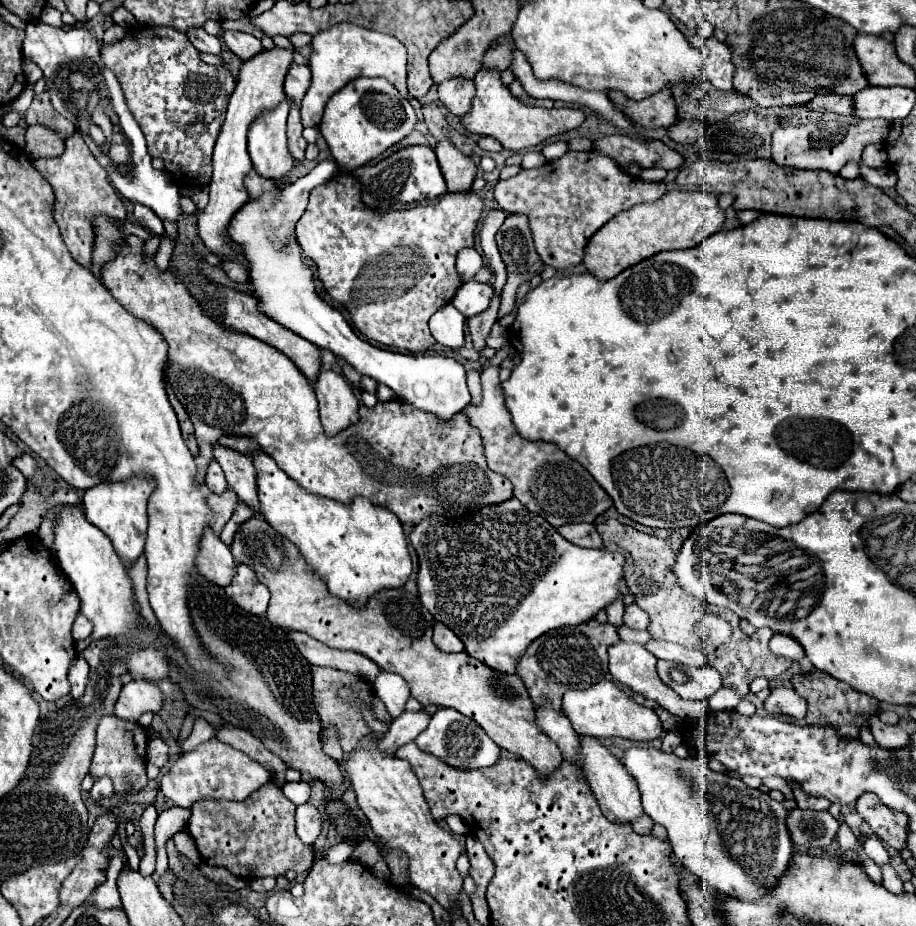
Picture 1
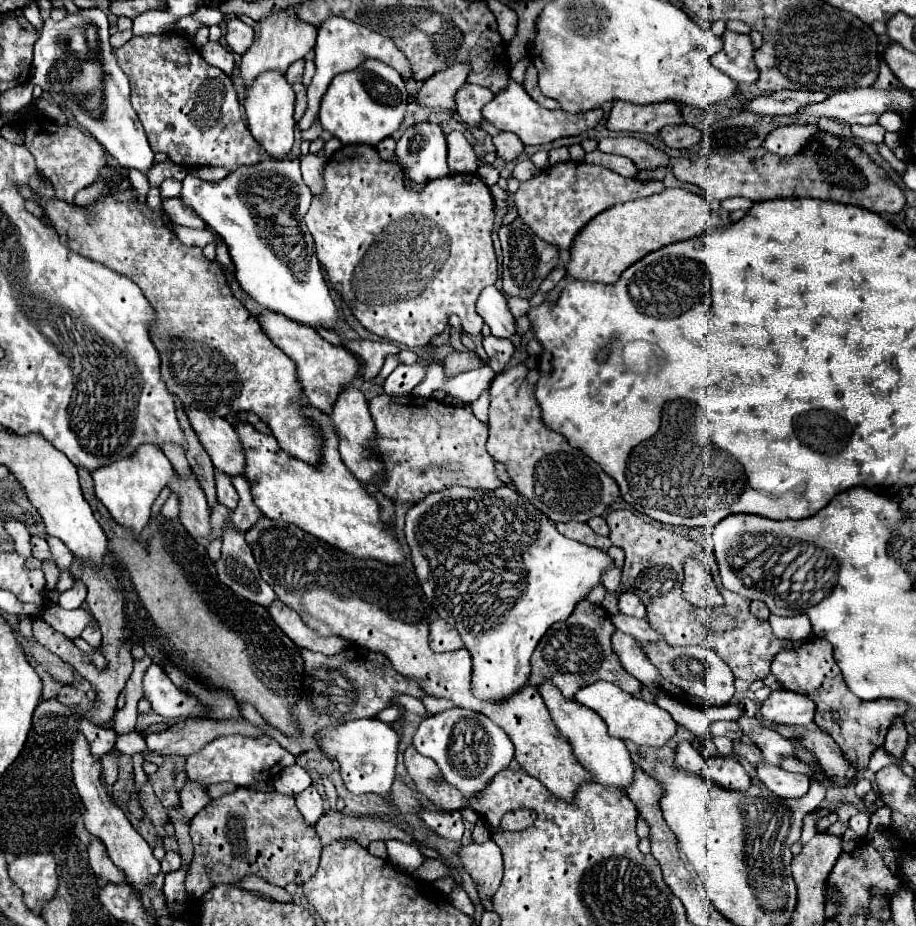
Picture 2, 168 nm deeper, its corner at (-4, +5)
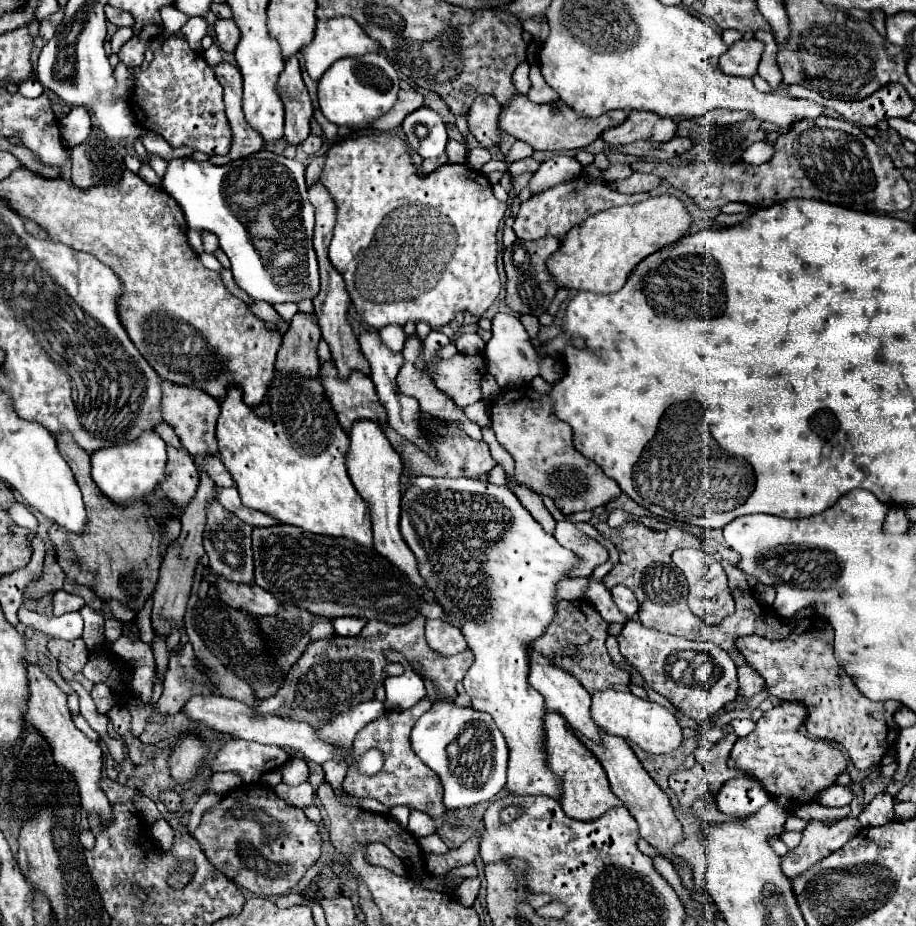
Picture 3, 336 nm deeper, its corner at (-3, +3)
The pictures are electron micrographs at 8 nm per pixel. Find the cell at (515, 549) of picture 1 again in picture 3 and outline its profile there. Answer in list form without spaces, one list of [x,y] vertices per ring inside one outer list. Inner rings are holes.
[[[471,477],[411,479],[401,497],[399,529],[405,543],[417,557],[421,577],[427,581],[433,595],[441,601],[443,611],[451,613],[463,623],[461,633],[465,635],[467,645],[475,655],[475,663],[469,667],[463,685],[471,697],[471,707],[489,713],[507,741],[509,767],[505,789],[513,795],[547,795],[559,801],[563,795],[563,785],[547,765],[547,707],[543,695],[531,689],[527,683],[527,647],[533,639],[543,635],[543,629],[555,615],[555,583],[559,577],[567,577],[567,571],[571,571],[579,559],[575,559],[575,553],[561,547],[553,535],[543,531],[543,527],[519,503],[511,489],[475,481]]]

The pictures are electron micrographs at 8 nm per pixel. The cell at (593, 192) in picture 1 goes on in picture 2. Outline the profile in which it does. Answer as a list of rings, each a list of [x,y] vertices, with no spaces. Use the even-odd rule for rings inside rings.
[[[566,161],[550,165],[542,169],[538,175],[530,177],[528,181],[522,181],[518,191],[512,193],[512,203],[518,209],[520,219],[542,241],[554,245],[562,253],[568,253],[572,249],[576,235],[588,225],[590,219],[594,219],[596,215],[618,203],[662,193],[664,189],[666,187],[662,181],[642,183],[638,179],[626,179],[600,165],[590,165],[584,161]]]

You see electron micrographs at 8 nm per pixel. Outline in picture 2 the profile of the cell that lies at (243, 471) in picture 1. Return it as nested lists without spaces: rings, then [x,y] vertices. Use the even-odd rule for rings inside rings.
[[[184,407],[184,411],[214,467],[228,475],[244,475],[244,449],[234,427],[218,415],[192,411],[192,407]]]

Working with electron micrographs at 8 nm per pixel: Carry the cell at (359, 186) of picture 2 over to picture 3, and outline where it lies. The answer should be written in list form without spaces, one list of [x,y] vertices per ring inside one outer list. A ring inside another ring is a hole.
[[[367,133],[367,135],[359,135],[337,141],[329,151],[327,151],[327,159],[325,159],[325,167],[321,171],[321,185],[331,193],[335,207],[337,207],[337,225],[335,225],[335,233],[329,245],[329,259],[333,263],[333,267],[341,273],[343,271],[343,279],[347,283],[347,291],[351,295],[353,307],[357,309],[357,313],[363,317],[363,321],[367,321],[367,325],[375,331],[383,329],[389,323],[397,323],[397,325],[405,325],[407,321],[429,321],[431,329],[441,329],[443,325],[447,325],[449,321],[455,319],[457,313],[467,311],[481,317],[497,299],[499,291],[501,291],[501,279],[497,273],[497,227],[499,221],[505,217],[507,213],[507,203],[501,203],[495,199],[493,191],[491,191],[491,183],[487,181],[487,177],[481,171],[473,171],[467,165],[443,165],[437,171],[421,177],[417,173],[417,167],[411,161],[411,153],[405,145],[405,141],[395,135],[395,133]]]

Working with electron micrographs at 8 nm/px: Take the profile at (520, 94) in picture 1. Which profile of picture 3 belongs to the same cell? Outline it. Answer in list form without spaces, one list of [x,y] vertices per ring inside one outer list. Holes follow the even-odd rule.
[[[531,67],[531,89],[527,93],[527,99],[533,103],[551,103],[559,99],[559,95],[545,83],[539,67]]]

